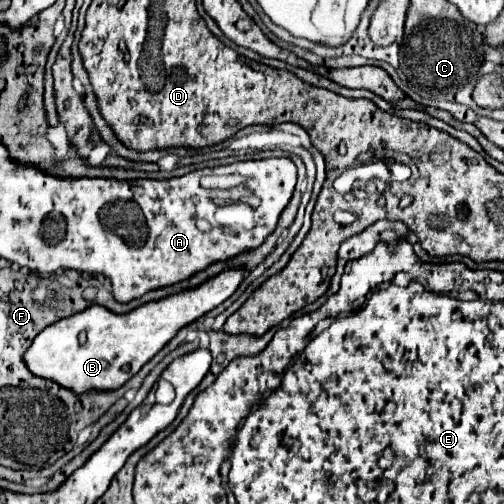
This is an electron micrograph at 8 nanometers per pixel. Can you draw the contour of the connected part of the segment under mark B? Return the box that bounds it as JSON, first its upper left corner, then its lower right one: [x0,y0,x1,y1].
[24,268,244,394]

